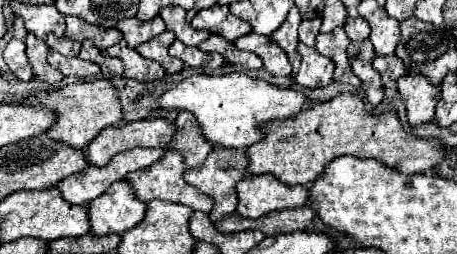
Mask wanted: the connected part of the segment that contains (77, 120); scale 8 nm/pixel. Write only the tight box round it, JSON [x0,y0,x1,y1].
[23,78,123,148]

